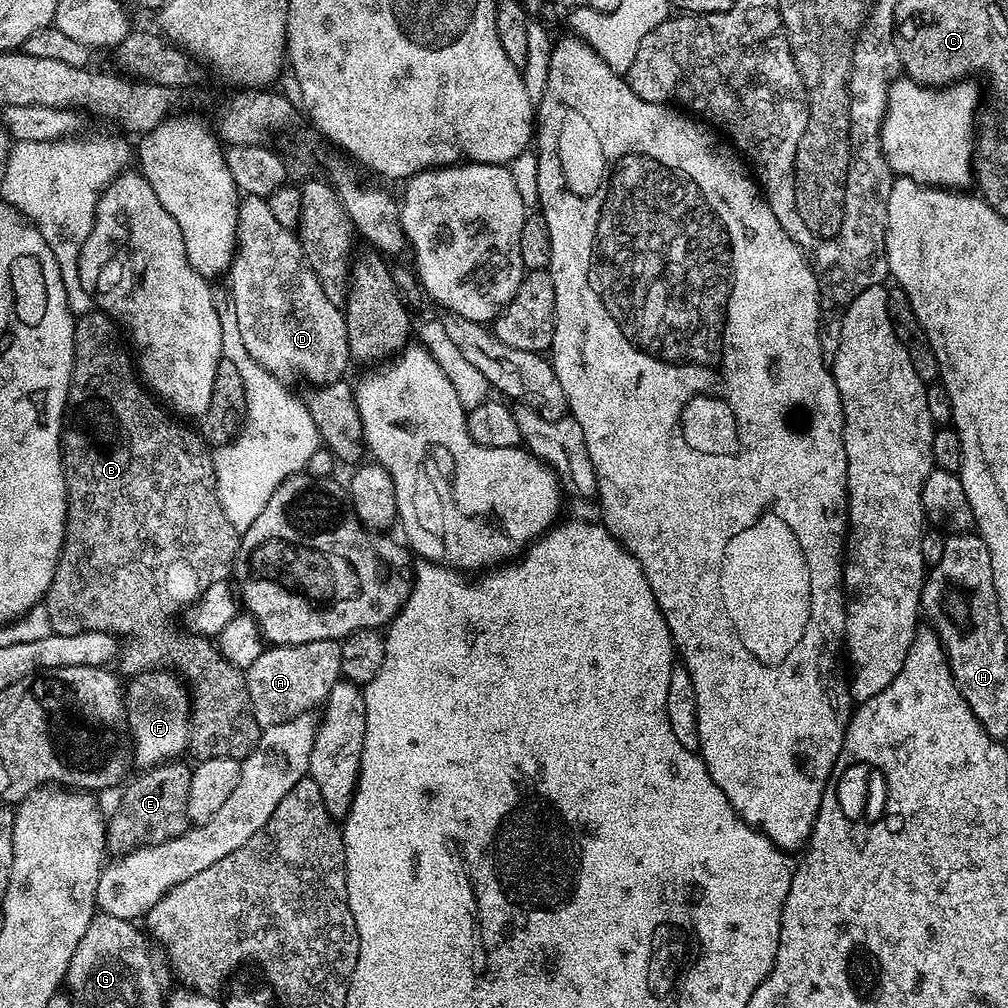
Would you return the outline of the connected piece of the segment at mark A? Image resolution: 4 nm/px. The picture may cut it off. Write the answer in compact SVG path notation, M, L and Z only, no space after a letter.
M323 640L268 646L248 667L246 675L252 713L261 729L285 724L290 718L319 709L327 700L330 690L341 679L340 645L334 640Z

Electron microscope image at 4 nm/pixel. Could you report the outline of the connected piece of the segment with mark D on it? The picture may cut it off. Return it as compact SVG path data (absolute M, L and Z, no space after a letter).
M263 196L241 199L231 276L230 295L238 314L238 331L254 362L279 380L309 380L312 386L332 384L345 375L350 357L341 305L326 298L304 259L297 233L275 220Z

